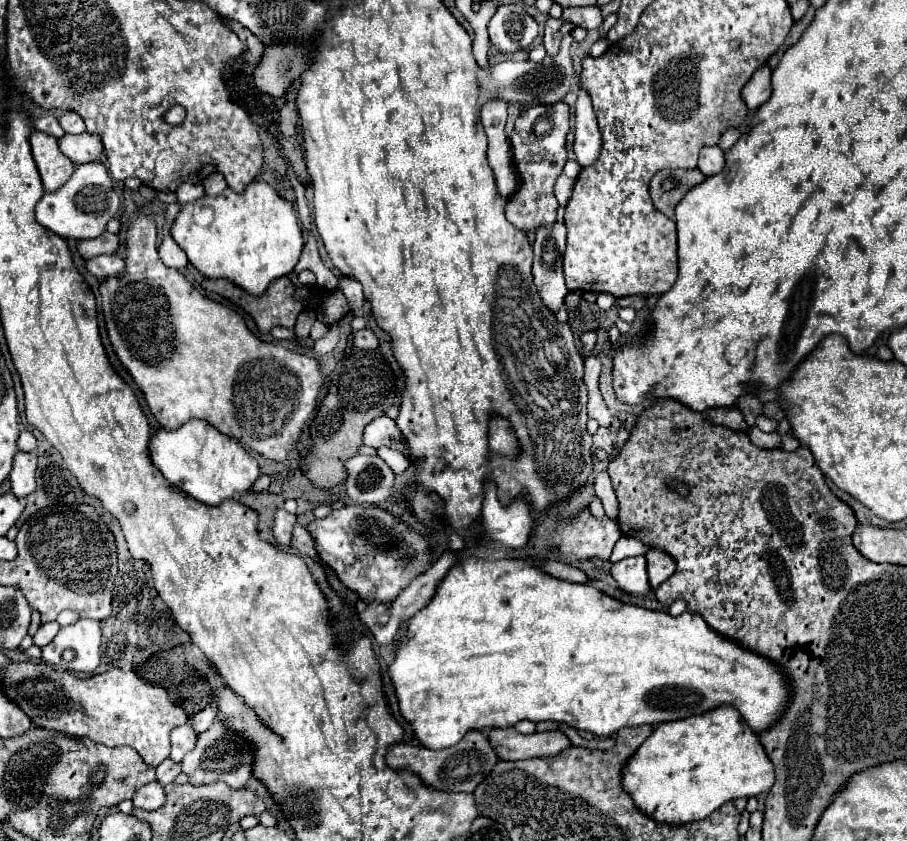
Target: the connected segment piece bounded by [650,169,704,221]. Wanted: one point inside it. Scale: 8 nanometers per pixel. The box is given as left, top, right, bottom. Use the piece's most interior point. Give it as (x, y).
(667, 187)

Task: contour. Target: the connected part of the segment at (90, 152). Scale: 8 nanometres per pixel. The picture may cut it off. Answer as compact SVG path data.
M92 133L64 135L60 139L60 149L76 165L80 165L80 163L90 163L90 161L100 161L104 153L104 143L98 135L92 135Z

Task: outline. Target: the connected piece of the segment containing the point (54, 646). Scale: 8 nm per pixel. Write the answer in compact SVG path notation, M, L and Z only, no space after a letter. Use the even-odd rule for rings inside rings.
M78 619L66 625L42 649L42 661L60 669L76 673L94 673L100 665L100 623L92 619Z

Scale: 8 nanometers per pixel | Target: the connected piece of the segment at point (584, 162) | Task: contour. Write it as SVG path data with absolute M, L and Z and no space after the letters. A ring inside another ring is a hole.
M580 89L575 113L573 151L576 153L576 161L580 163L580 167L590 167L592 161L596 161L600 155L602 139L600 139L600 129L596 123L595 113L592 111L590 95L584 89Z

